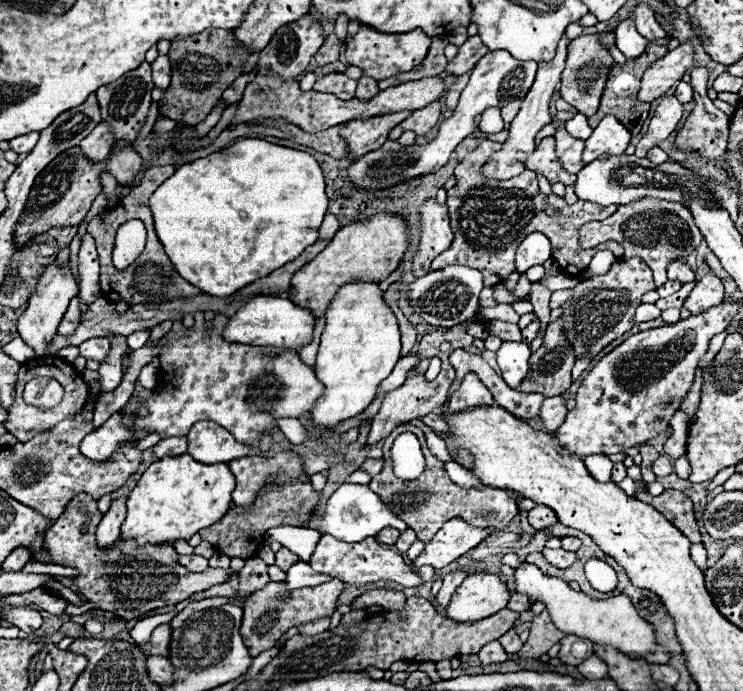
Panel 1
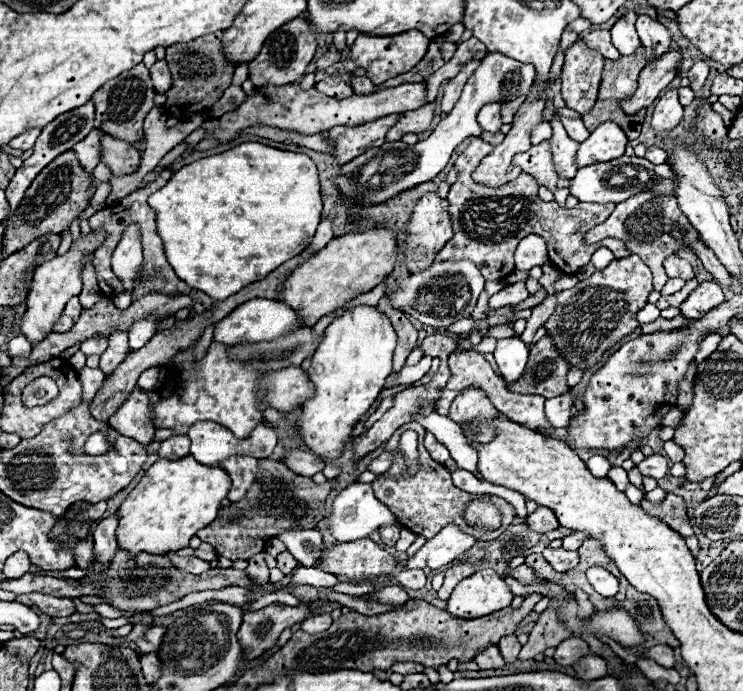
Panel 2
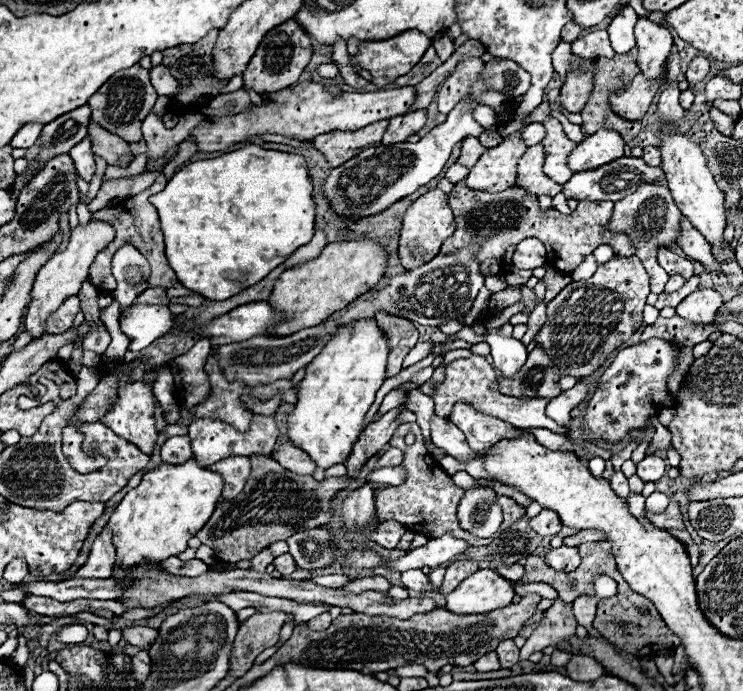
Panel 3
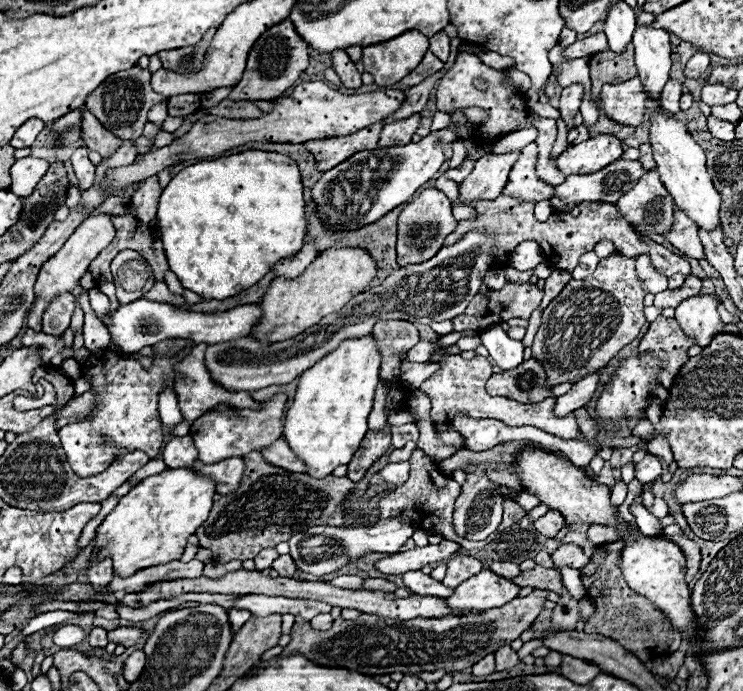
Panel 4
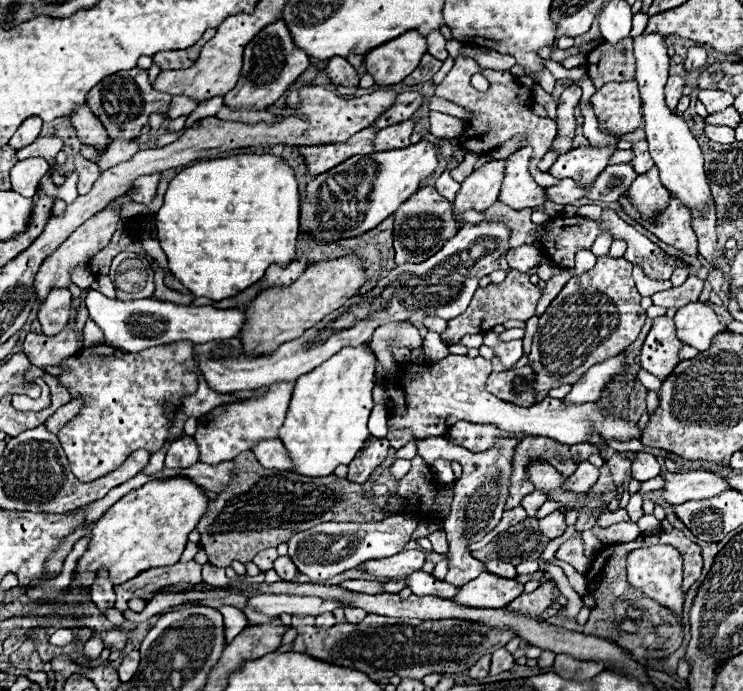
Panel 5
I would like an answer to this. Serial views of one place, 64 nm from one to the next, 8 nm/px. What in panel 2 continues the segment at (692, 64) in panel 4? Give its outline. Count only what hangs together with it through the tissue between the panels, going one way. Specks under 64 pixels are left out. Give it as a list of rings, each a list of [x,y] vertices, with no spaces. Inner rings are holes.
[[[696,62],[690,70],[688,70],[688,78],[690,78],[690,88],[694,90],[696,96],[702,96],[702,88],[704,88],[704,82],[708,78],[708,64],[706,62]]]

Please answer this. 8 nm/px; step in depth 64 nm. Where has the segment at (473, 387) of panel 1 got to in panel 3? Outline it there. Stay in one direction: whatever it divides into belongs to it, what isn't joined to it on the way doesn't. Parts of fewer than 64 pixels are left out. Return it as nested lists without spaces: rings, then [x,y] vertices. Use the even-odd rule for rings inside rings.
[[[456,402],[448,418],[466,434],[472,450],[486,450],[498,442],[498,438],[512,438],[516,434],[514,426],[478,412],[468,402]]]

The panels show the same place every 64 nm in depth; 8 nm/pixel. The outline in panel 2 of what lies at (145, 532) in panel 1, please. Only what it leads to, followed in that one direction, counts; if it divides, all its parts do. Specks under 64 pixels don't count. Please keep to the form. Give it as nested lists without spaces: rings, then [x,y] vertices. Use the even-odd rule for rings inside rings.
[[[192,456],[154,462],[120,506],[120,524],[116,530],[118,546],[130,550],[130,554],[168,554],[188,546],[198,530],[216,520],[230,486],[232,480],[224,468],[204,466]]]

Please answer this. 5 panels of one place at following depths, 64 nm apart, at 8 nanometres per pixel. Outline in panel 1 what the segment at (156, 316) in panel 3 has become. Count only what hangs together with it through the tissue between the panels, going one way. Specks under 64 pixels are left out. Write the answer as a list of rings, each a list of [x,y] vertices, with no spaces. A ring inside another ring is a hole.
[[[138,330],[138,332],[130,334],[130,336],[128,336],[128,348],[130,348],[130,350],[142,348],[142,346],[148,342],[148,336],[150,336],[148,330]]]

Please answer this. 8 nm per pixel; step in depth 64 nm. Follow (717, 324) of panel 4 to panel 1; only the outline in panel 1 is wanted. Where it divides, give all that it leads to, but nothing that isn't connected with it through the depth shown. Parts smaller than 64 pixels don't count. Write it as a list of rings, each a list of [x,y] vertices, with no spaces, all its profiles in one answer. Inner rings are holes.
[[[708,272],[696,282],[694,290],[684,302],[684,308],[688,308],[692,314],[702,314],[702,310],[710,310],[712,306],[718,306],[722,302],[724,302],[724,286],[714,272]]]

